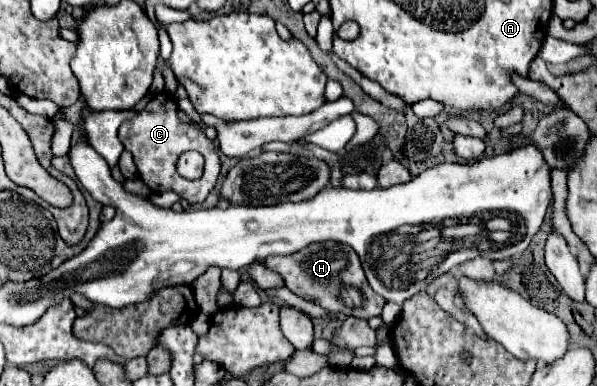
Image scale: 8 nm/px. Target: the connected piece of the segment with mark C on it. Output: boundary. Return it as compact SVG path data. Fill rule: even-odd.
M157 94L155 98L149 100L149 104L141 112L137 112L131 120L125 120L119 126L119 138L121 138L123 146L133 154L141 180L155 194L173 190L173 192L181 194L189 204L197 204L207 198L207 194L213 190L213 186L219 178L220 159L213 141L208 139L197 126L187 126L187 124L179 122L177 102L173 98L169 98L167 94ZM137 124L139 124L139 130L137 130ZM185 150L199 150L205 158L205 172L199 180L181 178L175 170L175 162L177 162L179 154Z

